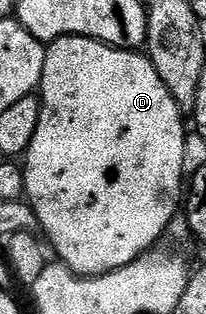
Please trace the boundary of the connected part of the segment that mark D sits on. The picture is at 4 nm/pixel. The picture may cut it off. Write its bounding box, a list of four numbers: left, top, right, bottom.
[24,36,187,276]

